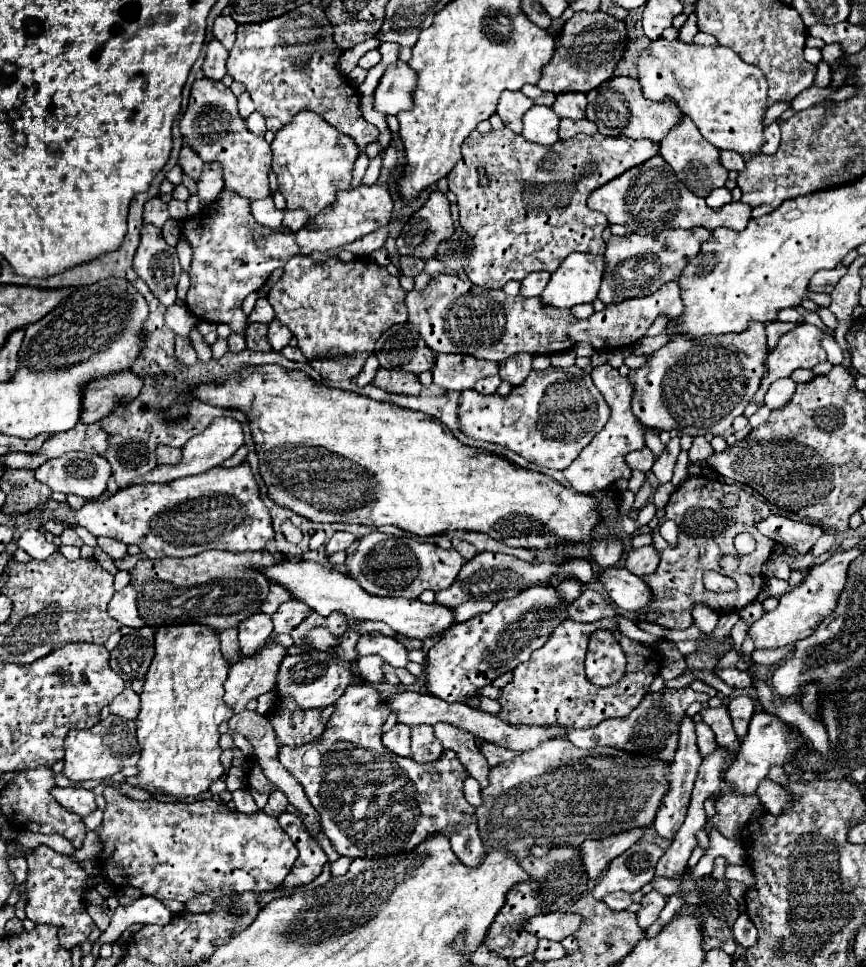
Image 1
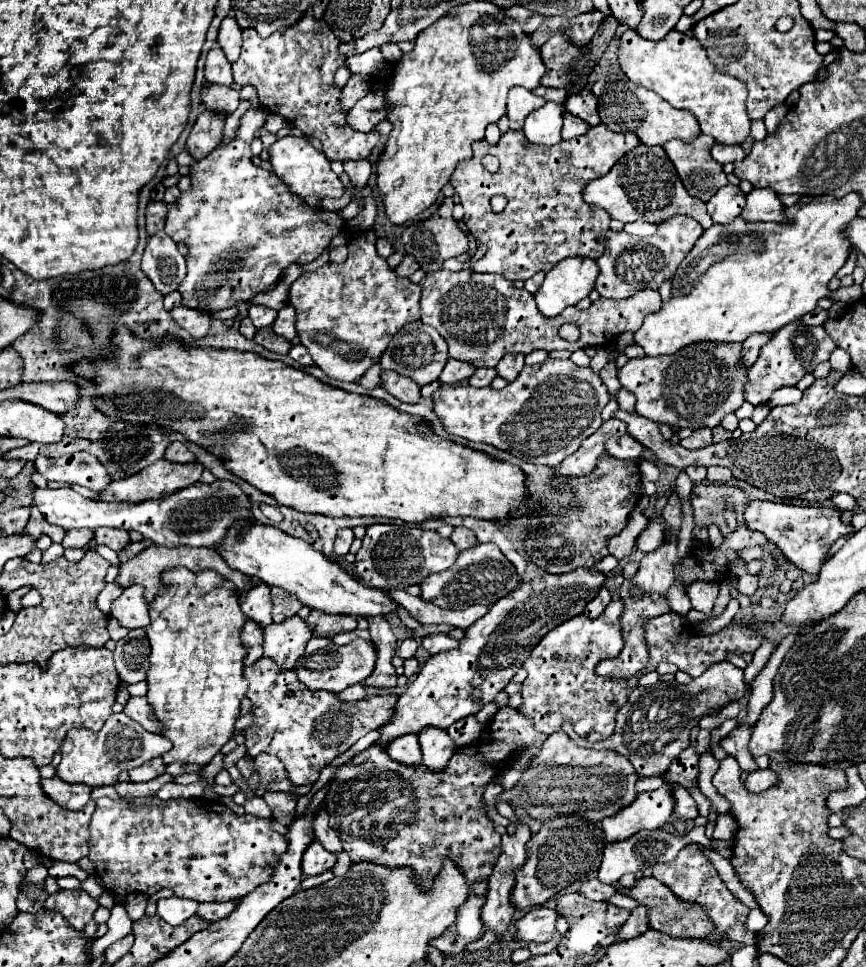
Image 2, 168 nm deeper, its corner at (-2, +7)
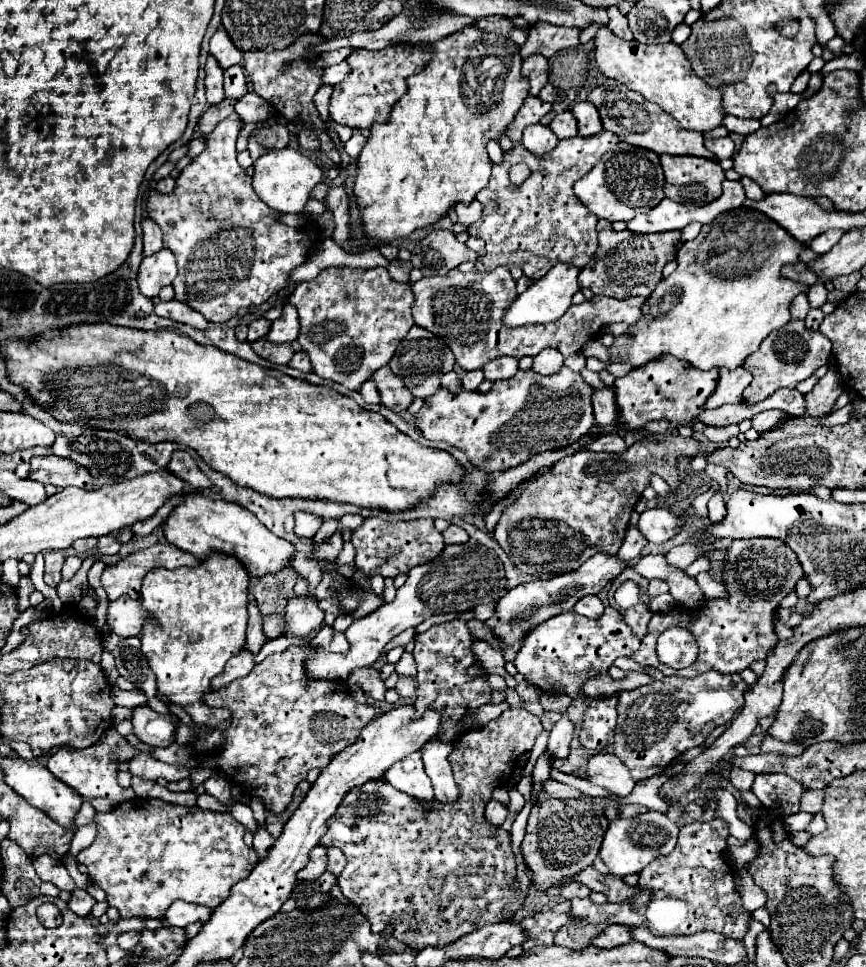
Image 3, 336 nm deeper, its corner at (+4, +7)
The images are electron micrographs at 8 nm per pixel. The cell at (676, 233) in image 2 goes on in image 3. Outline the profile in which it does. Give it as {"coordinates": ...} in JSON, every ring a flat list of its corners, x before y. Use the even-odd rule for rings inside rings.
{"coordinates":[[598,221,598,249,594,259,580,271,578,285,582,289,590,289,594,295,606,295,614,299,628,299,628,297,648,297,662,279,662,269,668,261,674,259,674,249,680,245,680,231,666,231,666,233,652,233,640,235,632,231,616,233,610,227,610,221]]}

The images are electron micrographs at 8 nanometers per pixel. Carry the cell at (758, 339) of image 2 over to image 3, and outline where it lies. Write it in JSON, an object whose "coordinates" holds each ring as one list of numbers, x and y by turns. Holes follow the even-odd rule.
{"coordinates":[[738,367,734,371,718,371,718,373,720,373,718,385,716,385,710,401,706,401,704,409,716,409,726,403,740,403,742,391,750,385,750,373,742,367]]}

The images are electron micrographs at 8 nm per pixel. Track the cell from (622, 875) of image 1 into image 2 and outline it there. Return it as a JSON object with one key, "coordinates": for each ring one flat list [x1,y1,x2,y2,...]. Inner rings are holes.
{"coordinates":[[672,827,666,829,654,829,654,831,638,831,636,835,628,837,626,841,620,843,610,843,604,847,604,857,602,857,602,865,598,869,598,881,606,883,606,885,616,885,620,881,622,875,626,873,638,873,644,869,650,869,652,865,664,861,674,861,678,851,682,847,686,847,690,841,690,835,678,835]]}

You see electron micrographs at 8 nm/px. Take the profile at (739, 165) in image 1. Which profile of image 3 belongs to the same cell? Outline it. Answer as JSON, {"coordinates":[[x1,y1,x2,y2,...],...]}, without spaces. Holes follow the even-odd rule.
{"coordinates":[[730,137,706,139,704,145,706,145,706,149,710,149,710,151,716,155,718,161,720,161,720,159,728,159,728,157,734,155,734,141,732,141]]}

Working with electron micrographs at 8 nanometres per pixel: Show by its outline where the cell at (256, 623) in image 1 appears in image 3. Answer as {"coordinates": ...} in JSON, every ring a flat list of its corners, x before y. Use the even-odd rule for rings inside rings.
{"coordinates":[[242,649,234,659,230,659,230,661,226,663,224,673,212,679,210,689,216,691,216,689,220,689,220,687,226,687,226,685,232,683,234,679,248,675,248,673,252,671,252,667,254,667,254,655,250,655,246,649]]}

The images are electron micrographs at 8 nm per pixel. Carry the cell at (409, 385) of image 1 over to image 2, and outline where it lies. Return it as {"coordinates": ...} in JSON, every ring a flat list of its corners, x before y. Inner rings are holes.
{"coordinates":[[382,371,382,387,394,395,396,399,400,401,406,401,406,403,418,403,420,401,420,385,414,383,412,379,408,377,402,377,398,375,396,371]]}

